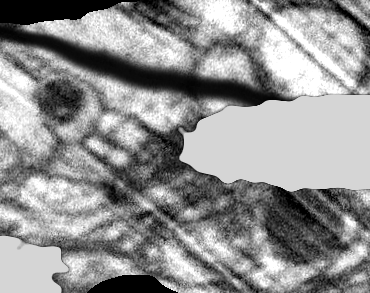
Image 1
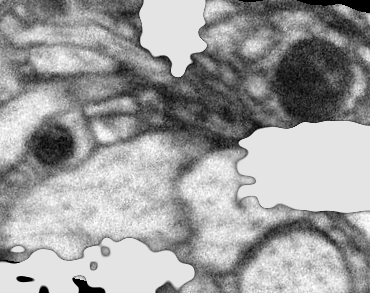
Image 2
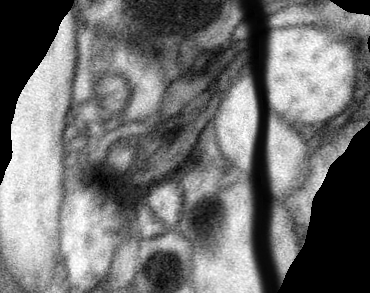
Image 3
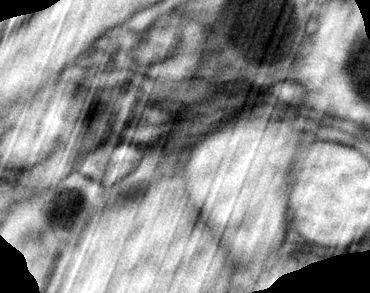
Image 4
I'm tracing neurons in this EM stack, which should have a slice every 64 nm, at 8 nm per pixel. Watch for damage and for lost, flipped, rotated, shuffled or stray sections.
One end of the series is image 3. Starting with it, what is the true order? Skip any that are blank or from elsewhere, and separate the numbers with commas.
3, 4, 1, 2

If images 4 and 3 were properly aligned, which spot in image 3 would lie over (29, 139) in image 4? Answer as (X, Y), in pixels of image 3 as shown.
(86, 252)

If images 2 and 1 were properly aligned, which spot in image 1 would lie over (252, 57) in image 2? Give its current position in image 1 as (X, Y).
(239, 231)

